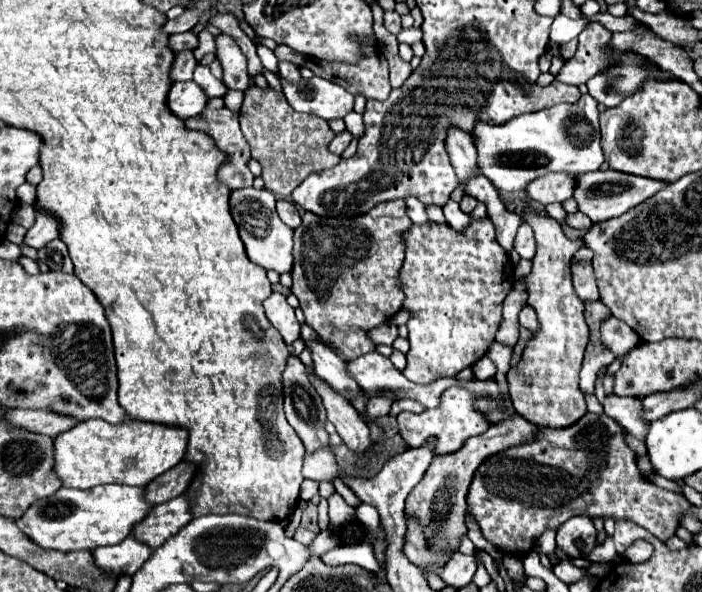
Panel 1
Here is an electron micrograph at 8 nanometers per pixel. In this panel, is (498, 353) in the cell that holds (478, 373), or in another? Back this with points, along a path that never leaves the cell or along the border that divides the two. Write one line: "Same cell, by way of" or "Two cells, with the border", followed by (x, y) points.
Two cells, with the border (486, 355), (487, 357), (489, 357), (489, 359), (491, 359), (491, 361), (493, 361), (493, 363), (497, 367), (497, 373), (494, 378)

